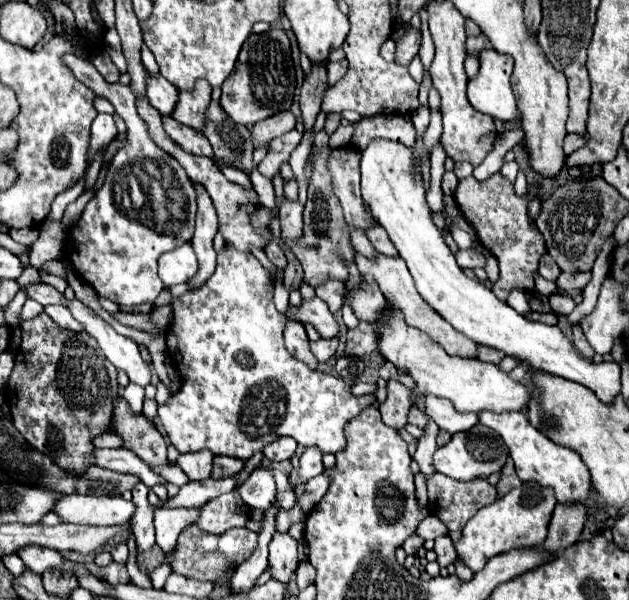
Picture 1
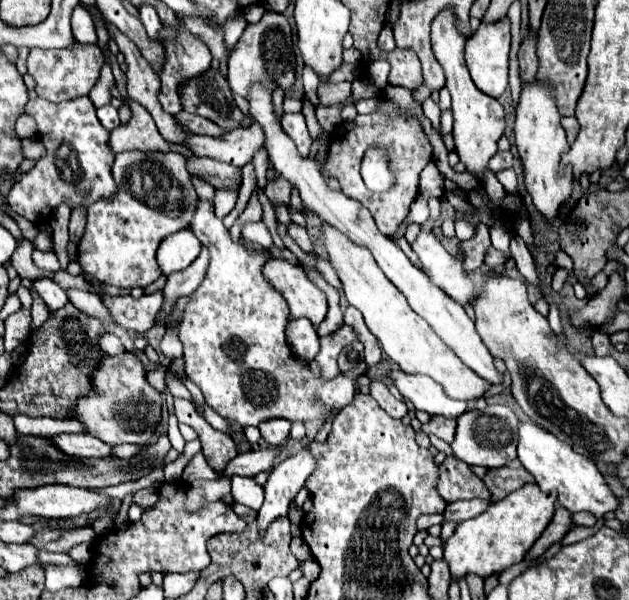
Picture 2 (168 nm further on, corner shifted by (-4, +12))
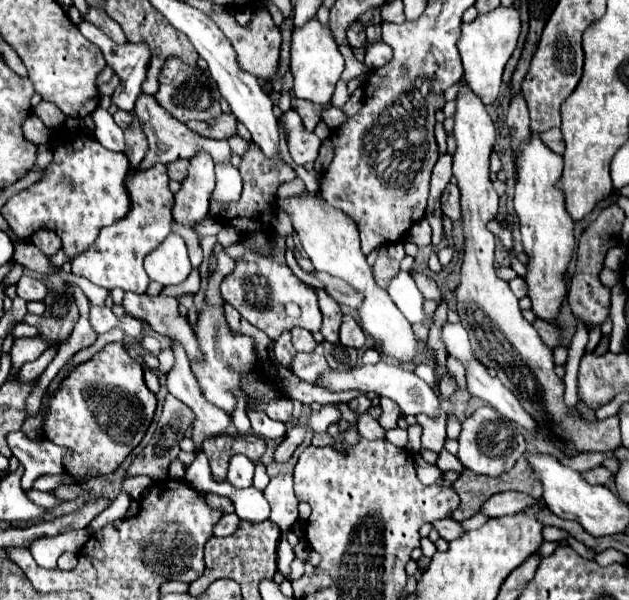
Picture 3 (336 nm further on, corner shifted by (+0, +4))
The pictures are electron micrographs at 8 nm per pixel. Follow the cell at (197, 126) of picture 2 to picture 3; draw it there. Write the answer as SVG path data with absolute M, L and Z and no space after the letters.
M223 114L219 118L215 118L211 122L211 126L207 122L187 122L187 126L197 132L199 136L205 138L215 138L215 140L227 140L231 136L237 134L237 126L235 126L235 116L233 114Z

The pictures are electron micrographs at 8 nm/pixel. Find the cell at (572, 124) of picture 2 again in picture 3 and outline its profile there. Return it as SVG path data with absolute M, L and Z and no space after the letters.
M553 128L553 130L545 132L545 134L541 134L541 140L543 140L545 146L547 146L549 150L553 150L555 154L563 154L565 142L563 142L563 136L561 136L561 130L559 130L559 128Z

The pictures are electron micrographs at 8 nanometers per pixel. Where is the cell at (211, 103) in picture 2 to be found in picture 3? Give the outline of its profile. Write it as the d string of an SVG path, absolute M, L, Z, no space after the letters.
M169 56L165 60L161 72L159 72L159 90L157 90L157 104L163 106L173 118L179 122L189 122L189 120L213 120L221 116L221 106L219 106L219 90L215 80L209 76L209 70L201 70L199 66L185 64L177 56Z

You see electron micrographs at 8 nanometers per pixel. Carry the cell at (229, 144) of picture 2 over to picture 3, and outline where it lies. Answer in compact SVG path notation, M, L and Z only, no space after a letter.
M141 92L141 96L135 102L135 110L133 112L135 112L135 116L141 122L141 128L143 128L145 136L147 136L147 144L149 144L145 158L139 162L139 166L135 166L137 170L147 170L147 168L151 168L155 164L169 164L169 162L175 162L179 158L189 158L189 156L193 156L199 150L211 152L211 156L213 156L215 162L229 162L231 148L229 148L227 140L209 140L209 138L197 136L183 122L173 120L169 116L169 112L165 112L161 106L157 106L157 102L155 102L153 96Z

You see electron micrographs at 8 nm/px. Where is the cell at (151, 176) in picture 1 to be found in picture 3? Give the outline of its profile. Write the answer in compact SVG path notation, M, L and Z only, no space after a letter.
M155 164L145 172L135 172L131 180L127 180L127 192L131 196L129 214L123 220L103 228L93 246L87 252L73 258L73 274L85 276L93 284L103 286L107 290L123 288L125 292L145 294L149 286L149 276L143 270L143 258L153 248L157 248L171 232L173 194L167 184L169 174L167 168L161 164Z

